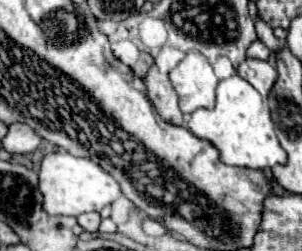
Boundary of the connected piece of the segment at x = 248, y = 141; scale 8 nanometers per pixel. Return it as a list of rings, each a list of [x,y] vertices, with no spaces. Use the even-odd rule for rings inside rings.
[[[218,55],[214,61],[210,62],[214,75],[218,79],[216,85],[216,107],[210,109],[196,109],[194,113],[182,113],[184,119],[183,127],[194,131],[194,135],[202,139],[210,139],[222,155],[222,161],[226,165],[236,165],[236,167],[250,167],[250,169],[268,169],[278,163],[286,163],[286,151],[280,147],[278,137],[274,133],[274,123],[270,119],[270,109],[266,107],[262,95],[246,81],[242,79],[233,67],[232,62],[226,55]]]

